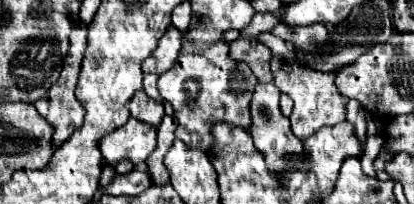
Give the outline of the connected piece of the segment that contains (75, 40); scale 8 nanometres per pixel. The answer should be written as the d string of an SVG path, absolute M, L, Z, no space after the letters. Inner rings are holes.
M76 25L70 33L70 53L64 63L64 71L60 79L50 87L48 91L48 121L56 127L56 133L52 137L54 145L60 145L70 137L70 133L82 125L82 105L74 97L74 87L80 71L80 61L86 49L86 25Z

